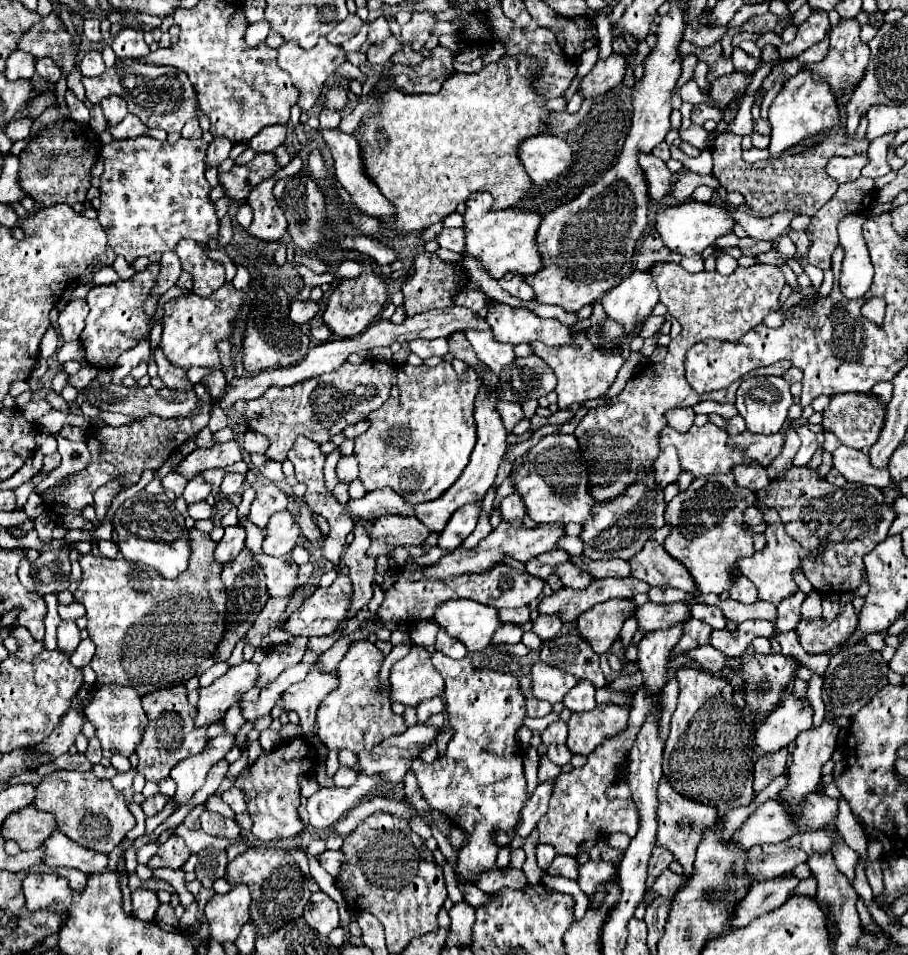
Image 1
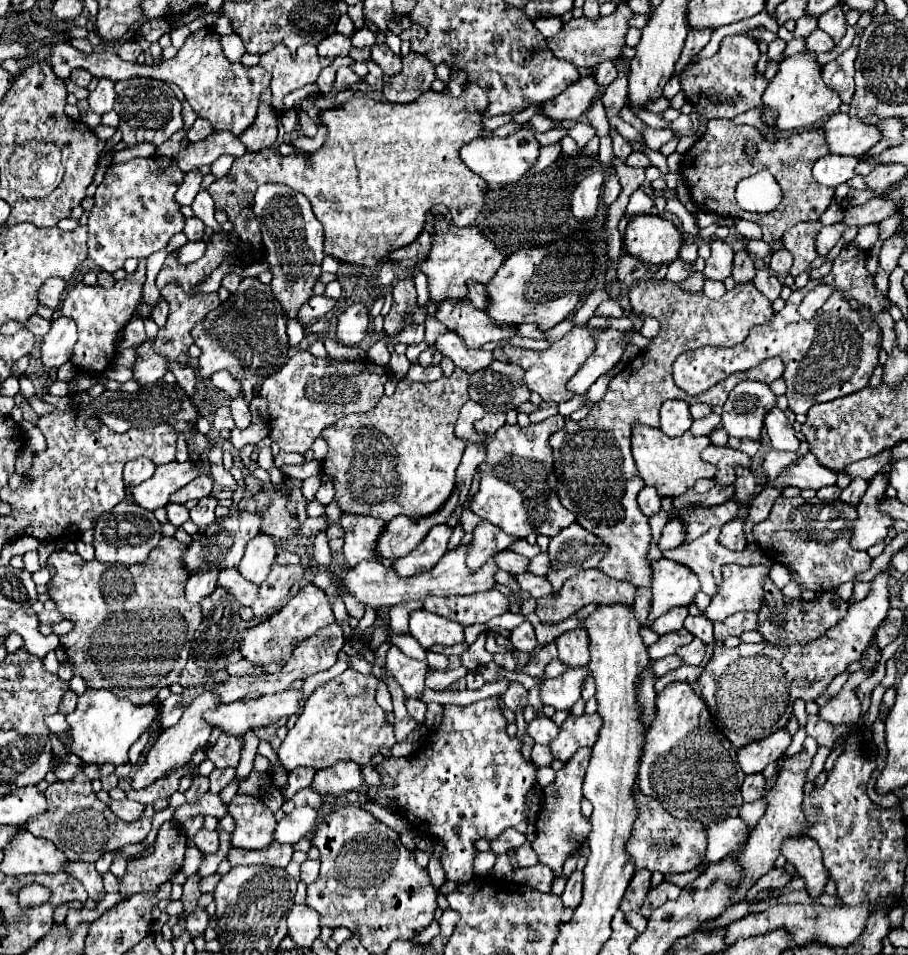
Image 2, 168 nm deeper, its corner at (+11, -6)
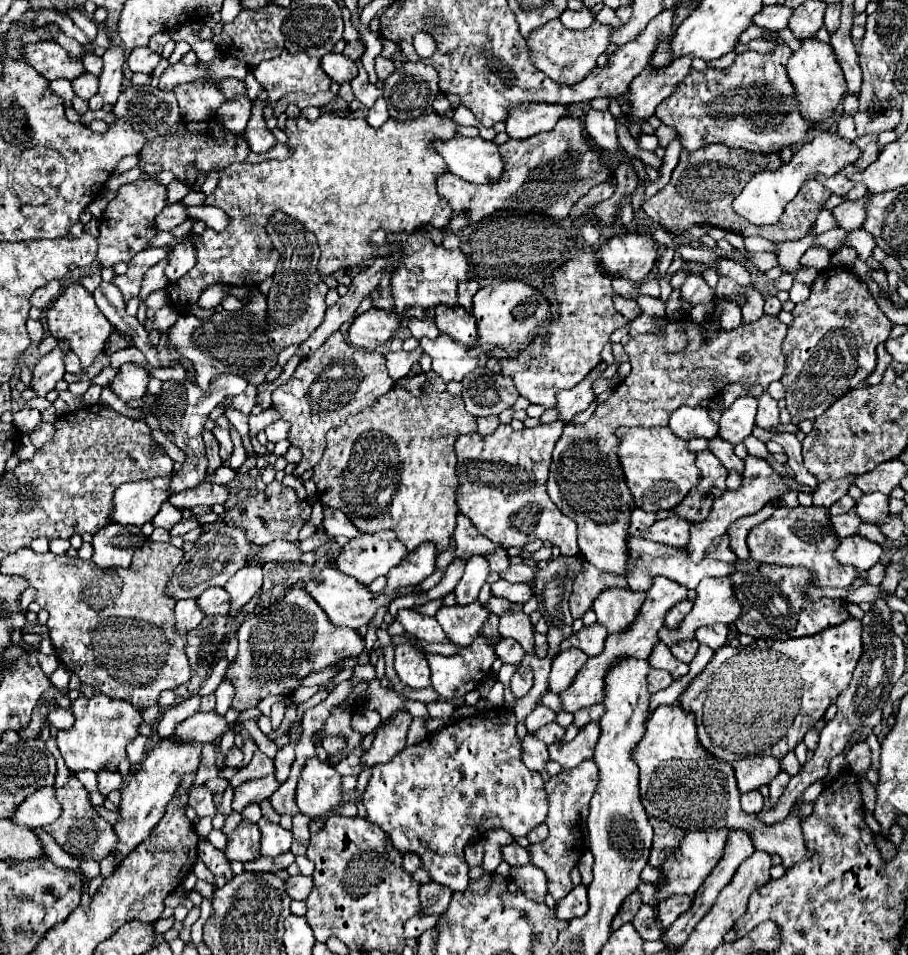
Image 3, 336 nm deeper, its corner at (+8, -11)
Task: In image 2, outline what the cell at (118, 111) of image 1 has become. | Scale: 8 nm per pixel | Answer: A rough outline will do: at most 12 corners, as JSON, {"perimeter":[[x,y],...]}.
{"perimeter":[[101,77],[89,107],[103,115],[113,109],[113,81]]}

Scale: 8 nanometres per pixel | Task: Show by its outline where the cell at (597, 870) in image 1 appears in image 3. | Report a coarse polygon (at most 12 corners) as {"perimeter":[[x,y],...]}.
{"perimeter":[[586,886],[556,902],[556,918],[572,920],[588,912]]}

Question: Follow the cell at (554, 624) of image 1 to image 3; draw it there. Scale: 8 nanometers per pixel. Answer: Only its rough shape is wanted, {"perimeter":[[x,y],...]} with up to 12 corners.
{"perimeter":[[500,638],[494,650],[504,664],[518,664],[524,650],[514,638]]}

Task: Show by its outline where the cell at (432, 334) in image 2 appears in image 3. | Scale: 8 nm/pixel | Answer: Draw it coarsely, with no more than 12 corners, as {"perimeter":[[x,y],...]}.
{"perimeter":[[422,348],[386,354],[390,378],[404,378],[420,360]]}

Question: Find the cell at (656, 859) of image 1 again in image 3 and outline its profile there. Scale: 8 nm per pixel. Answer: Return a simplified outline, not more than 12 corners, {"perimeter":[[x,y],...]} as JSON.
{"perimeter":[[630,894],[616,914],[612,928],[630,922],[642,906],[642,894]]}

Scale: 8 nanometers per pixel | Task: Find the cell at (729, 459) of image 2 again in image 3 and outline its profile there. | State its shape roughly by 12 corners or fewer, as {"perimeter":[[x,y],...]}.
{"perimeter":[[710,450],[698,452],[702,480],[674,514],[702,522],[726,490],[728,472]]}

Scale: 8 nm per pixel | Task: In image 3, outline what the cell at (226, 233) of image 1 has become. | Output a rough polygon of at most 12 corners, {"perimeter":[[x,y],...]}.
{"perimeter":[[184,240],[174,246],[166,278],[176,282],[196,264],[194,244]]}

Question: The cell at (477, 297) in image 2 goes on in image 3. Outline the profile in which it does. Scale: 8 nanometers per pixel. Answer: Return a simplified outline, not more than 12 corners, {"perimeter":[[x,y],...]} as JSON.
{"perimeter":[[466,280],[458,286],[458,304],[472,308],[478,282]]}

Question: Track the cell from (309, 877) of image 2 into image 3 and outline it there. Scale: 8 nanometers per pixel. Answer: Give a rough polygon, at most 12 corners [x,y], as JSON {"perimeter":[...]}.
{"perimeter":[[312,876],[286,880],[286,892],[292,900],[306,900],[314,886]]}

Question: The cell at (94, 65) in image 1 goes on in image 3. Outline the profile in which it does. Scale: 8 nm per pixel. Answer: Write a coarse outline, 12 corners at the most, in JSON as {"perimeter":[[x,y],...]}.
{"perimeter":[[82,74],[72,80],[80,98],[90,100],[98,92],[98,76]]}

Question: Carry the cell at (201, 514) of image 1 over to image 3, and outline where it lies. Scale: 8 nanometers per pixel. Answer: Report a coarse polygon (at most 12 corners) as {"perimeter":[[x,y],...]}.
{"perimeter":[[170,502],[162,504],[152,524],[170,530],[182,520],[182,512]]}

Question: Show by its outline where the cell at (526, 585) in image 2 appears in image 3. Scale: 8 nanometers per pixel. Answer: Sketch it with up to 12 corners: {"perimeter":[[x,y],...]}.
{"perimeter":[[508,580],[492,584],[492,594],[526,604],[534,596],[528,584]]}

